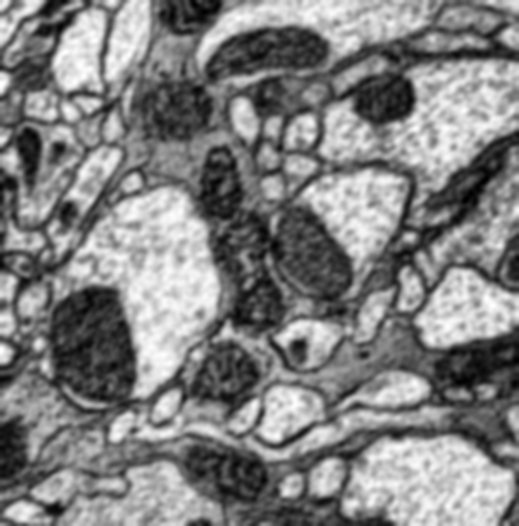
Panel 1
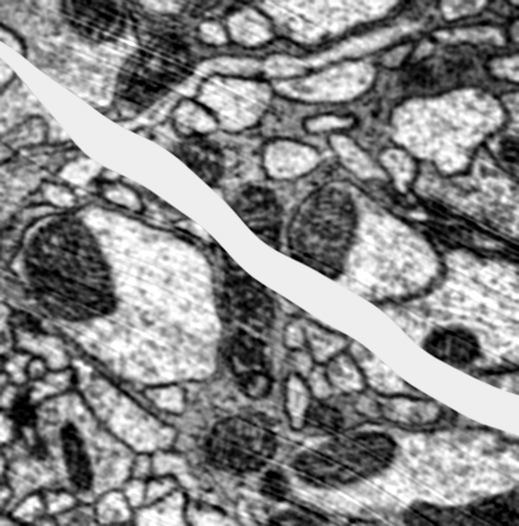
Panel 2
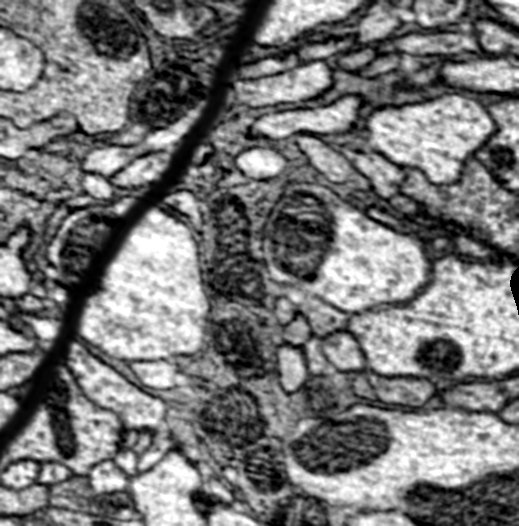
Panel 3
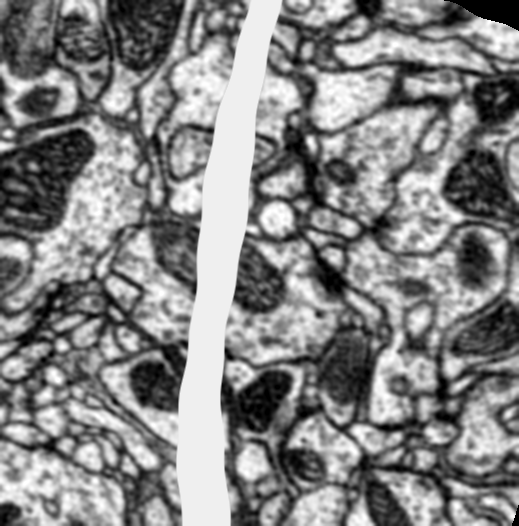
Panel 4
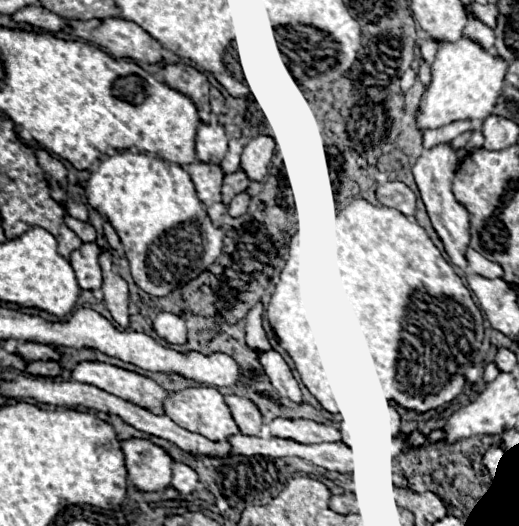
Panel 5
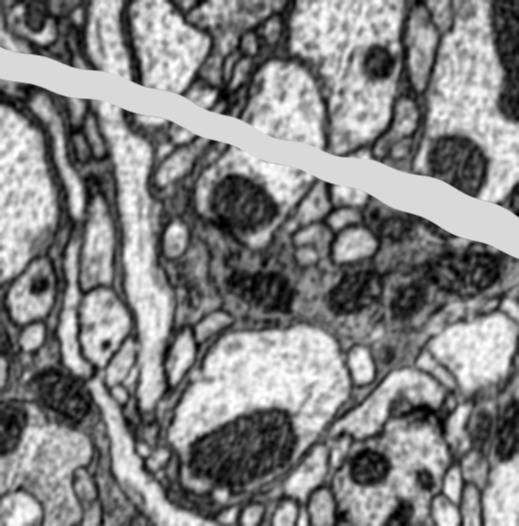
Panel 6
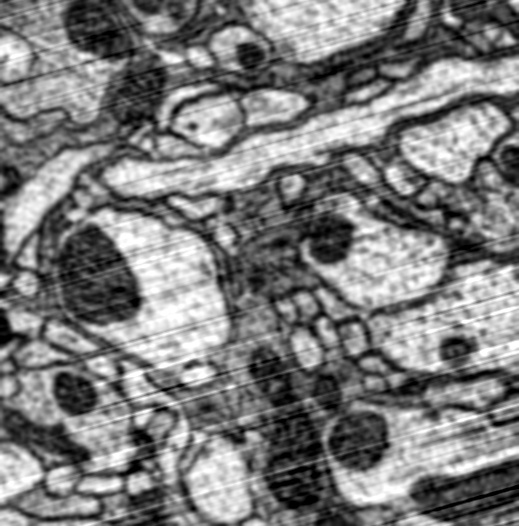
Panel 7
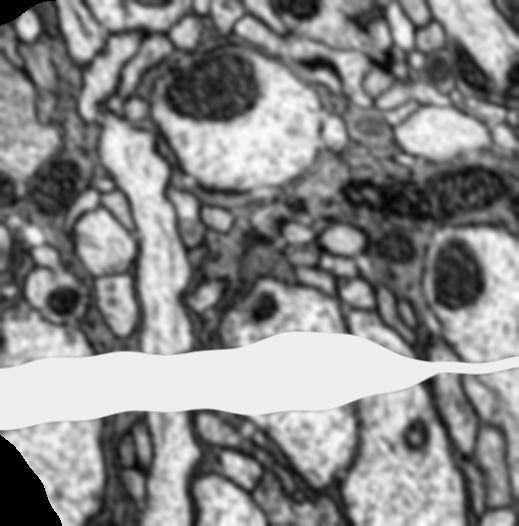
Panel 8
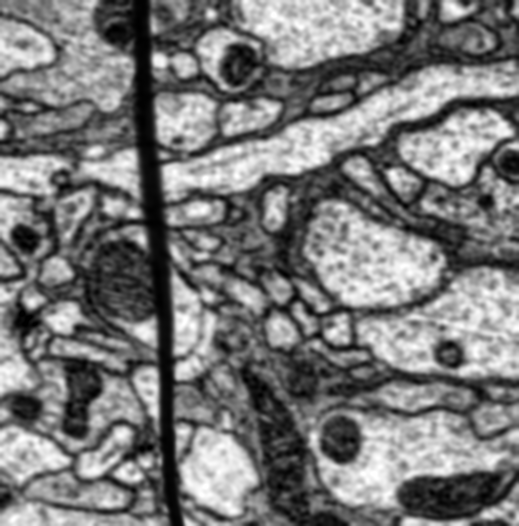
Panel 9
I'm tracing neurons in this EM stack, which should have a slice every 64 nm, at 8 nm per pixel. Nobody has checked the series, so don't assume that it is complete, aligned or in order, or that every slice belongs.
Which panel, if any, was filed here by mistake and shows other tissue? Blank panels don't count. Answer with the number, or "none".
4

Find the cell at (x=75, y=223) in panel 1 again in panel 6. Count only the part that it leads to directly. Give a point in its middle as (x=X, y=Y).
(x=367, y=420)

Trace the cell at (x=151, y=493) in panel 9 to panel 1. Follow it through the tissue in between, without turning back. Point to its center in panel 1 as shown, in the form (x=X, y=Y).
(x=7, y=111)

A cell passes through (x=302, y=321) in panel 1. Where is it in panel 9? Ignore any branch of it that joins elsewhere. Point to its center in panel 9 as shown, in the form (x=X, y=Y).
(x=276, y=200)

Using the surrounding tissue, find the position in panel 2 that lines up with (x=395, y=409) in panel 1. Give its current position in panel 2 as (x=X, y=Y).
(x=337, y=61)

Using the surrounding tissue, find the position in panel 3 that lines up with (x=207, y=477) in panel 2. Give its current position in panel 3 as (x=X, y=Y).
(x=196, y=452)

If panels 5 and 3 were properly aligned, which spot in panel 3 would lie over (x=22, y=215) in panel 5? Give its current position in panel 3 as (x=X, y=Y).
(x=476, y=187)

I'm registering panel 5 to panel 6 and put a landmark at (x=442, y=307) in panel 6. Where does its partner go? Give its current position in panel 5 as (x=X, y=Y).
(x=393, y=101)

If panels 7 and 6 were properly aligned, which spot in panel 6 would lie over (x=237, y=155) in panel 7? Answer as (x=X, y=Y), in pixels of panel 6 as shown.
(x=141, y=299)

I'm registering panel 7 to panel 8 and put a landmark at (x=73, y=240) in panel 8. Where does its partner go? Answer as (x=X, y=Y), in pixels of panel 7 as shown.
(x=192, y=92)

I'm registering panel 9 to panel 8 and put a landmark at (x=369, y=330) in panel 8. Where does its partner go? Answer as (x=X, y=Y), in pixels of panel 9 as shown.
(x=374, y=335)

